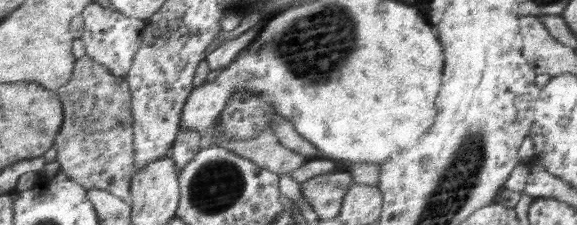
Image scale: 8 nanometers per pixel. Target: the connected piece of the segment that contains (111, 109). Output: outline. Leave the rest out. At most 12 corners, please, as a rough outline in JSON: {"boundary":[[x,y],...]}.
{"boundary":[[78,58],[56,90],[60,171],[131,200],[128,83]]}

